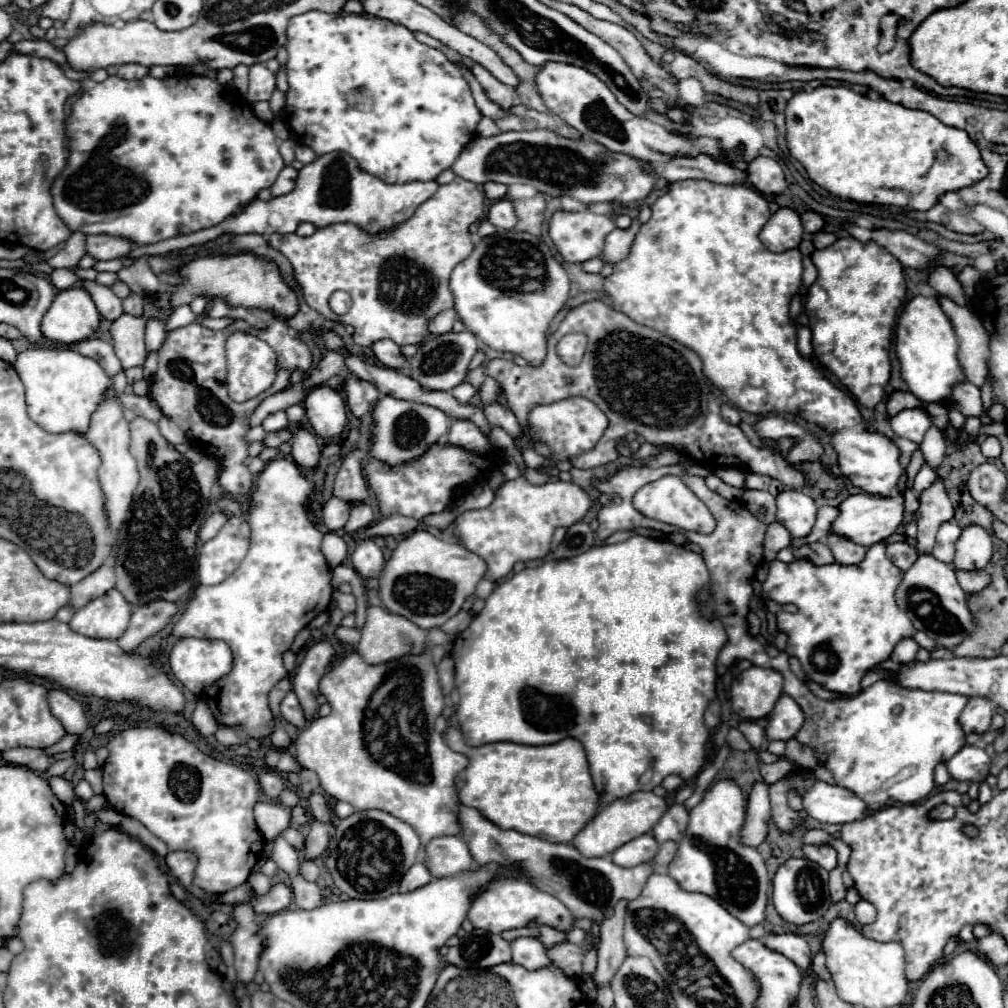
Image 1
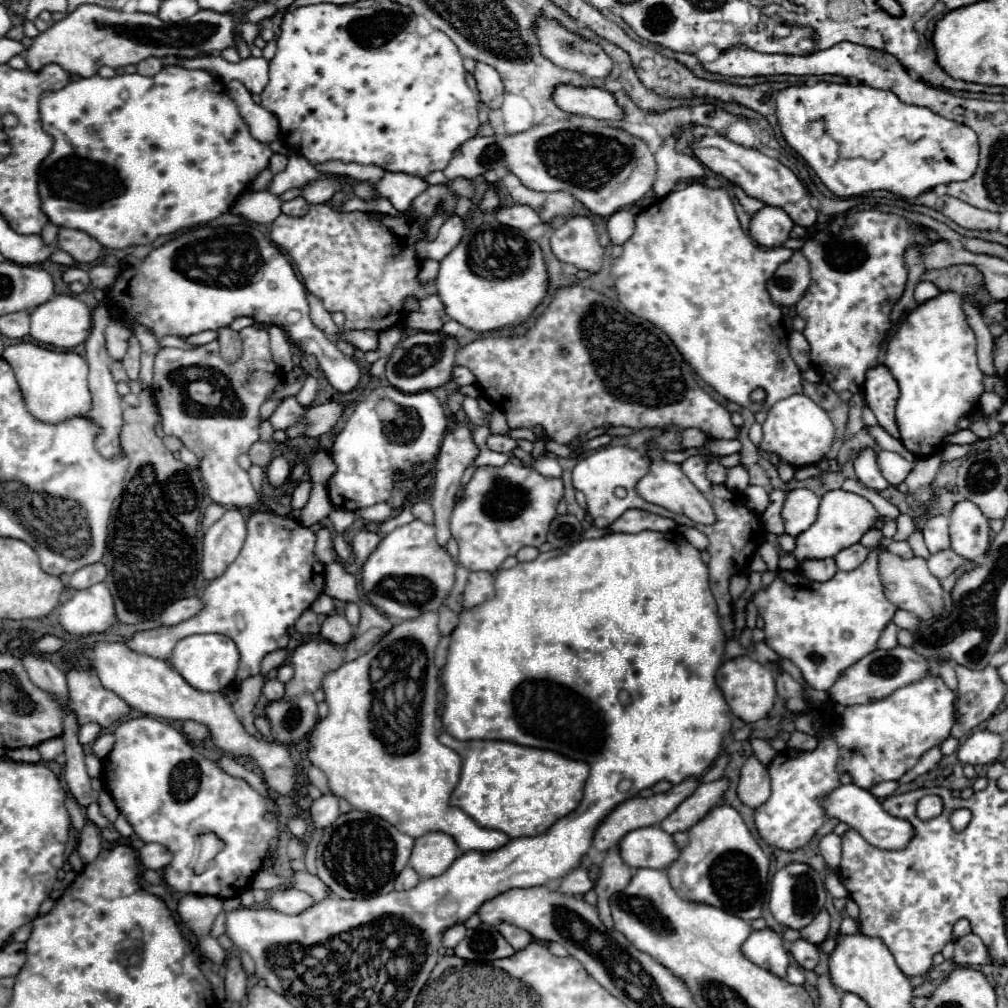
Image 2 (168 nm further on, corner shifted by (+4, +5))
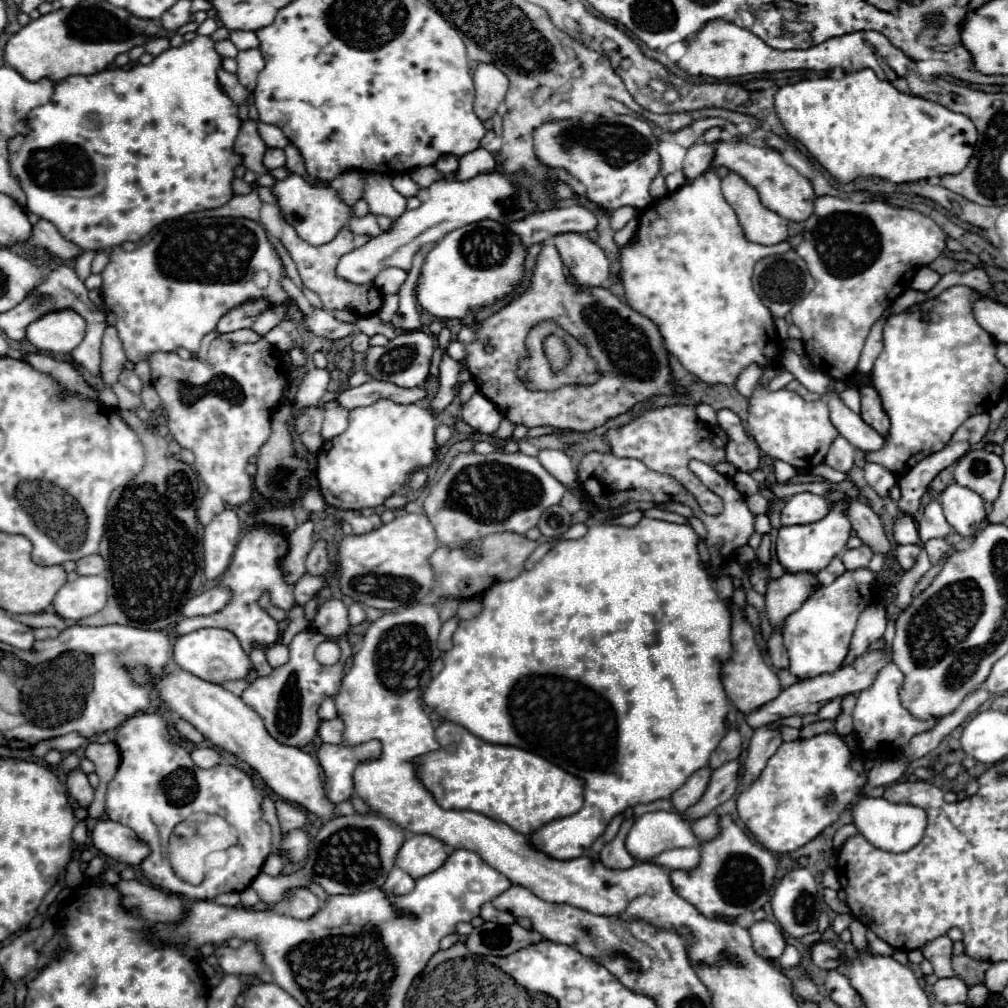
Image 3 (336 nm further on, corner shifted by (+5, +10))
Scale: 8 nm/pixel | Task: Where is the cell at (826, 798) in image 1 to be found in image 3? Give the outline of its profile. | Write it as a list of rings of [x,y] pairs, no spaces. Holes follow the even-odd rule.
[[[860,798],[854,806],[854,824],[858,832],[876,848],[886,850],[886,852],[906,852],[914,848],[926,828],[926,814],[922,808],[908,806],[908,804],[892,804],[886,802],[884,798]]]

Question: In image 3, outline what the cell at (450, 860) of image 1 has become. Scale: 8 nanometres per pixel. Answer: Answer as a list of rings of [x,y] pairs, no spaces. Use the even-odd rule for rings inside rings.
[[[414,834],[400,846],[396,854],[396,866],[416,880],[440,868],[446,858],[446,846],[440,840],[426,834]]]

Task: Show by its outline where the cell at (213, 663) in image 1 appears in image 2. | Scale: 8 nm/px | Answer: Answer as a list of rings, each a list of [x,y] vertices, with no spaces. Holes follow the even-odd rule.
[[[189,635],[181,639],[171,655],[171,665],[177,669],[177,673],[195,689],[205,693],[223,691],[233,683],[235,671],[239,663],[239,651],[225,635]]]

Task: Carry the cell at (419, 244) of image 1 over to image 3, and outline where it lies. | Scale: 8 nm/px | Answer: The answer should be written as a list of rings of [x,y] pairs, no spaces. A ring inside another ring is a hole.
[[[282,220],[282,226],[284,226],[282,244],[286,246],[292,260],[296,262],[304,286],[322,298],[324,308],[328,308],[328,310],[354,310],[360,316],[376,314],[382,308],[382,294],[374,284],[364,284],[364,286],[348,284],[346,280],[336,280],[336,272],[334,272],[340,256],[344,256],[344,252],[352,252],[352,248],[358,248],[360,244],[366,244],[370,240],[368,236],[358,236],[358,234],[352,234],[348,228],[342,228],[332,242],[314,248],[310,244],[306,244],[304,240],[300,240],[300,236],[296,236],[296,230],[290,224],[286,224],[284,220]]]

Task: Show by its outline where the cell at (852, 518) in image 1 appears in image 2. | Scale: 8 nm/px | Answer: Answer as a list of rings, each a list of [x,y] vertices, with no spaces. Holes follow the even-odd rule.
[[[843,489],[827,491],[821,497],[817,521],[805,533],[797,535],[797,547],[795,547],[793,555],[797,557],[797,561],[803,561],[805,557],[813,557],[813,559],[835,557],[841,549],[855,545],[869,529],[873,529],[873,525],[877,521],[879,521],[879,513],[865,497],[861,497],[857,493],[843,491]]]

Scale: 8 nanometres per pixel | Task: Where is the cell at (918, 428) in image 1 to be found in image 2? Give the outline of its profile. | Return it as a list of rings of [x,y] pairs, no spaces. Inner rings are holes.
[[[941,293],[935,299],[929,299],[921,305],[915,307],[901,323],[897,335],[889,341],[887,355],[885,355],[885,365],[891,371],[891,375],[897,379],[901,397],[897,401],[897,425],[901,431],[901,441],[903,445],[917,457],[927,457],[943,449],[943,437],[947,433],[957,431],[957,421],[965,415],[975,413],[979,409],[977,401],[983,393],[981,377],[983,373],[977,367],[977,355],[975,355],[975,335],[969,329],[965,315],[961,313],[961,303],[963,297],[957,293]]]

